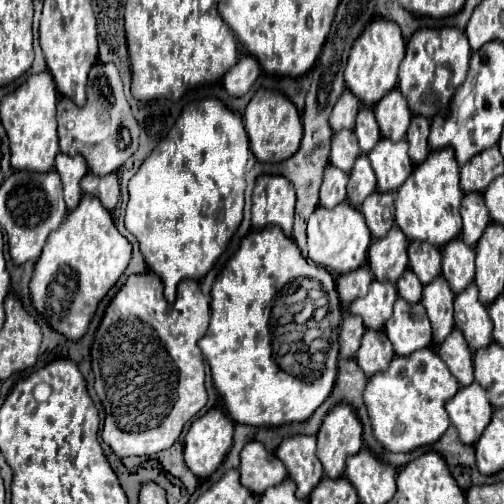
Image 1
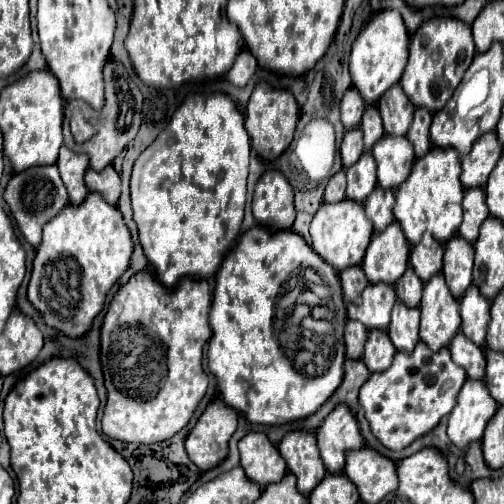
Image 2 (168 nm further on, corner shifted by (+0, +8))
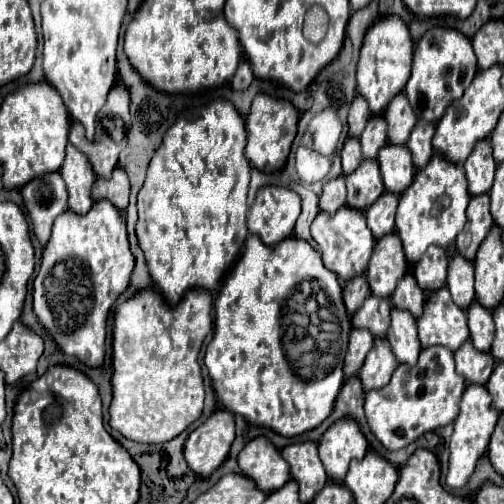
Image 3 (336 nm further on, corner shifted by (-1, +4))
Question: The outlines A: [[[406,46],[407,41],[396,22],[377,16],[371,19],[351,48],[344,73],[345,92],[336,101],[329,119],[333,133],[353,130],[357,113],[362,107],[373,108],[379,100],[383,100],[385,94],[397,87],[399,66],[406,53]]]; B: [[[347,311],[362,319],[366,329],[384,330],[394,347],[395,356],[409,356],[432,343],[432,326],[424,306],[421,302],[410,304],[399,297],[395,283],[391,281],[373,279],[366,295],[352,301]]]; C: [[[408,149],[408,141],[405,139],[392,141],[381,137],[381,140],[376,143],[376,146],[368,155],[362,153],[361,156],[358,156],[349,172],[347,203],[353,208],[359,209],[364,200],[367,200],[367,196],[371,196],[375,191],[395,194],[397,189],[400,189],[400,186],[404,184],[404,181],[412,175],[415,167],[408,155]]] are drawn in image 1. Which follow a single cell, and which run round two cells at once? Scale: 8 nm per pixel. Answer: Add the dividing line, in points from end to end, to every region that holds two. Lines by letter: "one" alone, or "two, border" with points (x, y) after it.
A: two, border (345, 89), (351, 91), (363, 106)
B: two, border (399, 297), (393, 304), (392, 313), (387, 318), (384, 329)
C: two, border (368, 155), (371, 168), (375, 173), (377, 190)

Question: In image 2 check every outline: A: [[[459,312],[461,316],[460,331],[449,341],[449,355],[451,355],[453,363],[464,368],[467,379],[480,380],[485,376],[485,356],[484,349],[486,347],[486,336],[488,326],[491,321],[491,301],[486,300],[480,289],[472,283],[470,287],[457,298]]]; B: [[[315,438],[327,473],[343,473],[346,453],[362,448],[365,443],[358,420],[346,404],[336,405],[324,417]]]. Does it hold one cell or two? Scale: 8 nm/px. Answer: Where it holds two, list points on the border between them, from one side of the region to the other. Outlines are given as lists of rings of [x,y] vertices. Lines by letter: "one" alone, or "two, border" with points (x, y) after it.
A: two, border (460, 331), (472, 341), (483, 349)
B: one

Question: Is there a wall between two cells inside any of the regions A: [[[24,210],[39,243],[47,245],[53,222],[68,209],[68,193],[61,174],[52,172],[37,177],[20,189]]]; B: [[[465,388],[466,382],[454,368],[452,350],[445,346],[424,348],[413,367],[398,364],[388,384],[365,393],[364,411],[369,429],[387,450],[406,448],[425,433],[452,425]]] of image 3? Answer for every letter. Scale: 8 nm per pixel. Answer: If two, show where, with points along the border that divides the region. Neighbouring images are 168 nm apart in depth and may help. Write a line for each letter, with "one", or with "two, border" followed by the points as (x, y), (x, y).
A: one
B: one

